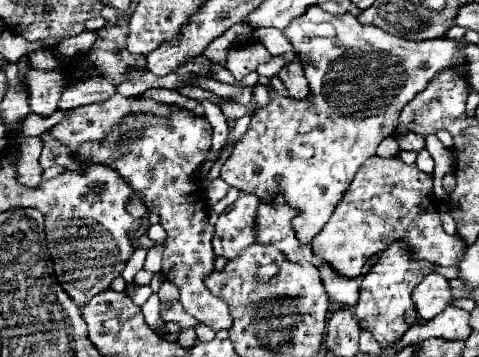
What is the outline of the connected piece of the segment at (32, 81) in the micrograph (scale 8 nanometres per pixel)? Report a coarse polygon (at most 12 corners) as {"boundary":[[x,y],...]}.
{"boundary":[[18,61],[28,79],[32,113],[50,117],[66,87],[64,71],[34,71]]}

